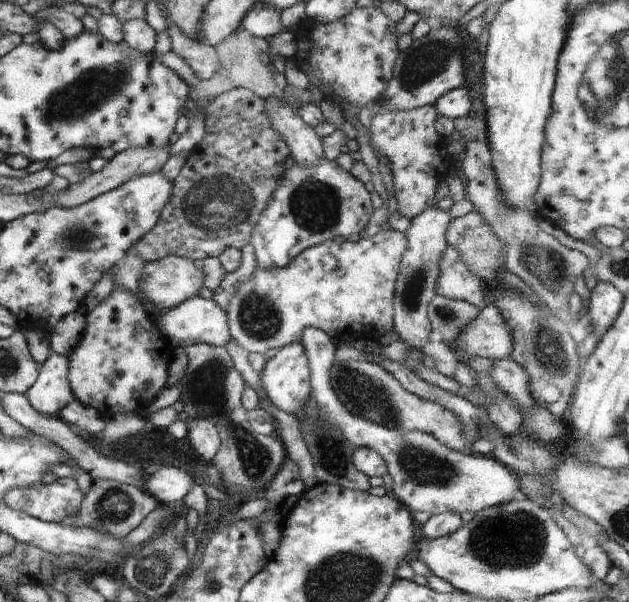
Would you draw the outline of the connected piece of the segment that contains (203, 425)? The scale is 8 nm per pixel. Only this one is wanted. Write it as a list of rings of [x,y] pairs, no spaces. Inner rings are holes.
[[[200,413],[198,418],[187,420],[188,438],[187,442],[192,444],[192,448],[208,462],[212,462],[214,455],[218,452],[221,440],[215,423],[203,417]]]

